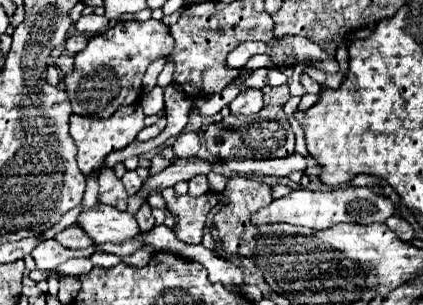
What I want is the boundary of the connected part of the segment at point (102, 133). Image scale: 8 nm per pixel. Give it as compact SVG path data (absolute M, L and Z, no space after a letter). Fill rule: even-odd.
M121 105L111 117L107 119L97 119L97 117L85 117L85 115L71 115L69 117L69 125L71 125L71 137L77 145L77 165L79 169L89 175L91 171L101 169L105 155L109 155L111 151L123 149L125 145L129 145L135 135L145 127L143 125L143 109L139 105Z

